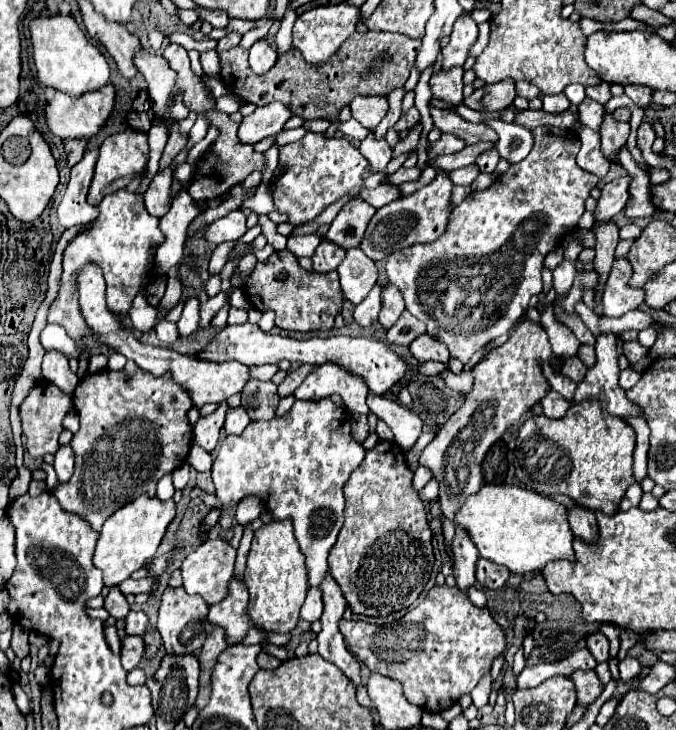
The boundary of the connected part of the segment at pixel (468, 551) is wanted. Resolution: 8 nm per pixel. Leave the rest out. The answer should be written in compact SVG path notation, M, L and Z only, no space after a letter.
M462 528L456 530L456 536L452 540L452 554L454 554L456 588L460 588L466 594L468 588L472 588L476 582L474 572L476 572L476 562L478 562L478 550L468 538L468 534L464 534Z

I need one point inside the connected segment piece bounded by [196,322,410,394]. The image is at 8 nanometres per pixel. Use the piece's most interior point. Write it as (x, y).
(375, 362)

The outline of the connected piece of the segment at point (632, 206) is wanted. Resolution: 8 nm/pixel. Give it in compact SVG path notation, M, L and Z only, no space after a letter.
M628 146L618 152L618 158L622 166L628 170L630 176L630 186L628 186L628 206L624 208L624 216L634 220L634 218L650 218L654 216L656 208L652 204L650 196L650 178L648 174L634 162L632 154L628 152Z

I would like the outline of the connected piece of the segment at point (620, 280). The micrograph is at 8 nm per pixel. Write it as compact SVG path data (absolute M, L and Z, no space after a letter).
M626 258L614 260L614 266L602 296L606 316L622 316L644 302L644 292L628 286L630 276L632 276L632 268L626 262Z

